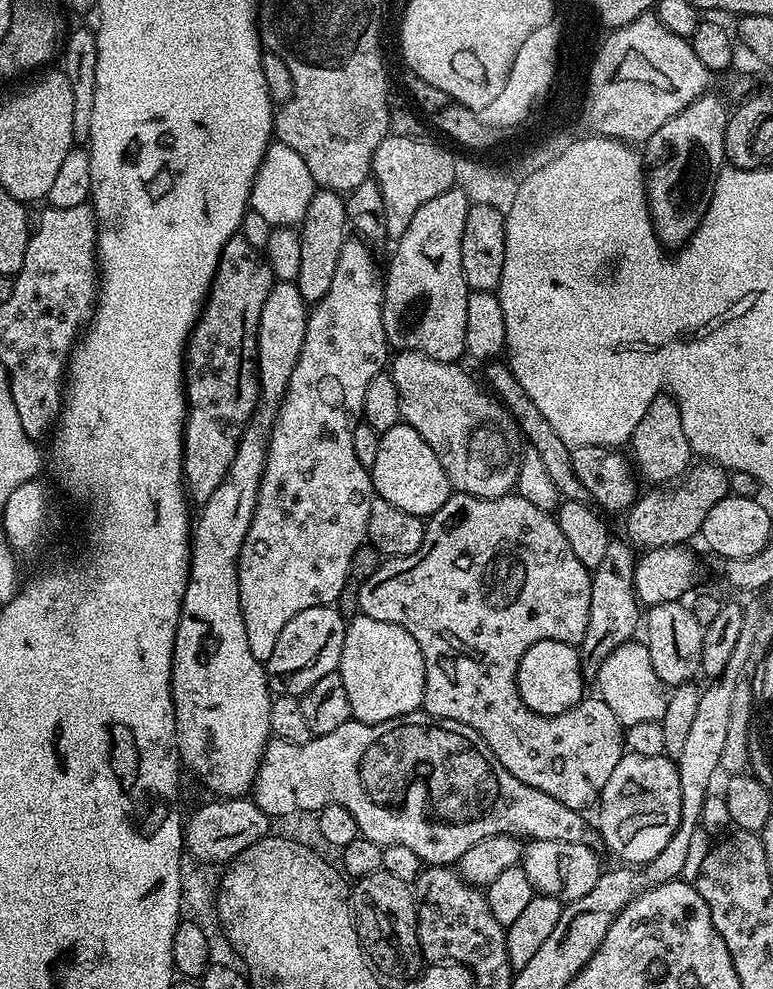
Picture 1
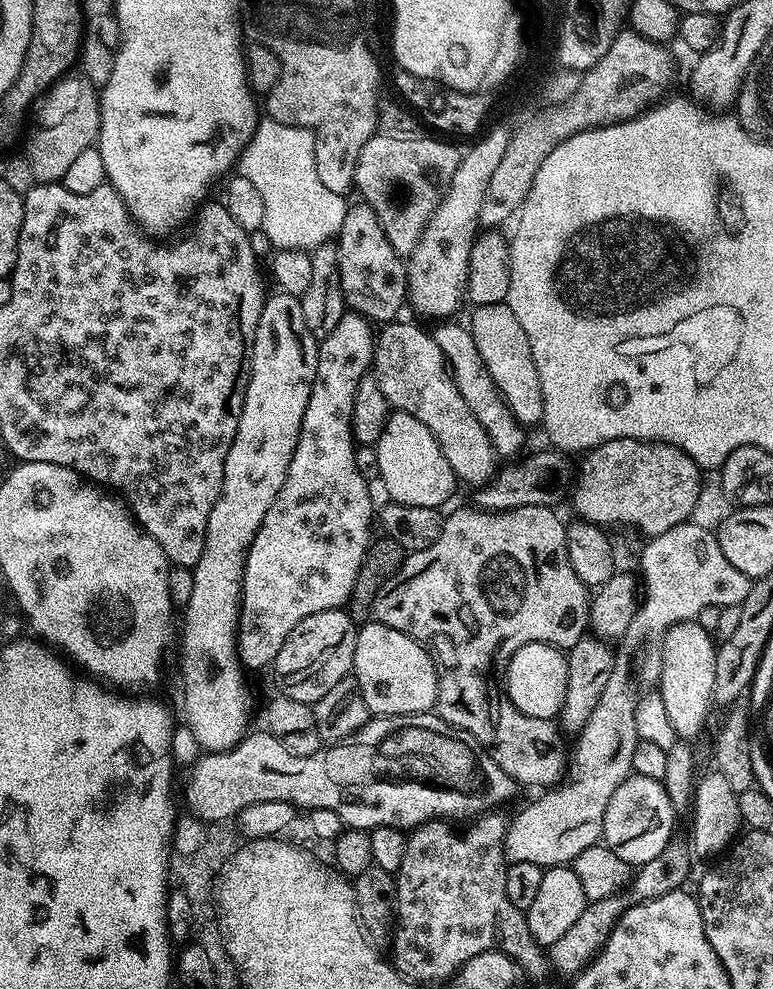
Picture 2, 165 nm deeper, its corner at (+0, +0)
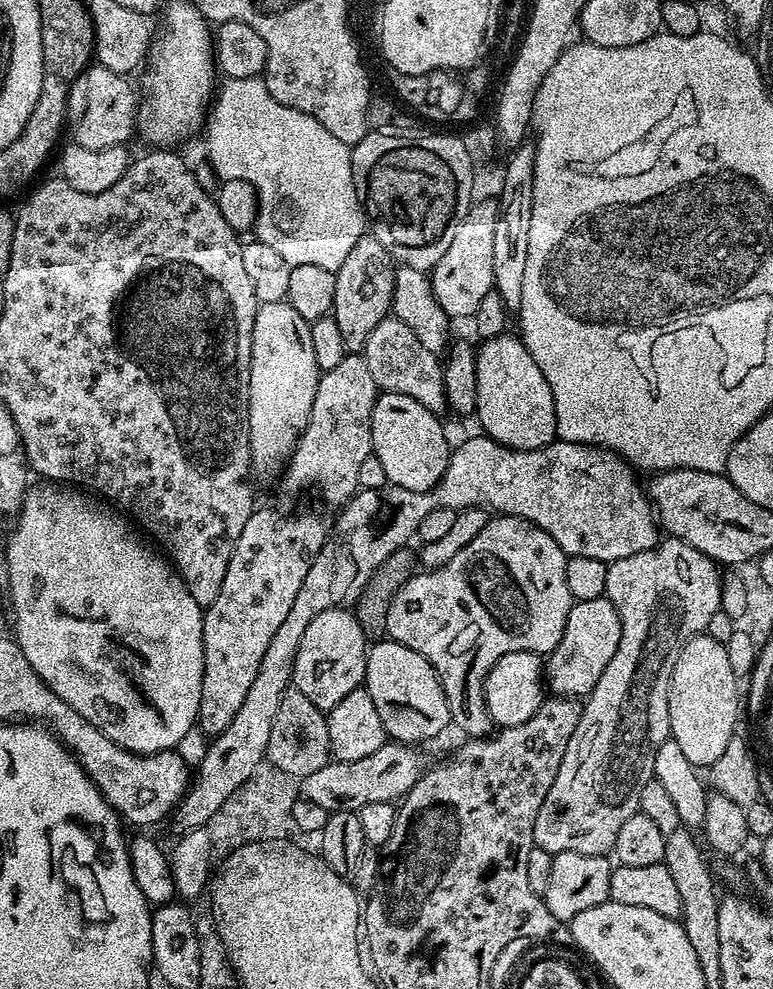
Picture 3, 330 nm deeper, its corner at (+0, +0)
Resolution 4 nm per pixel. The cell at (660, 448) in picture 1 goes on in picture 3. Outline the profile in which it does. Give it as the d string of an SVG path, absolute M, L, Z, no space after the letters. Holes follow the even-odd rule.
M475 434L469 440L464 440L460 445L451 449L448 465L446 466L446 474L440 479L440 483L432 487L431 492L411 492L397 484L386 483L383 484L378 490L370 490L369 488L360 488L356 495L339 509L340 517L336 520L336 525L331 525L330 531L325 535L324 545L320 547L320 552L314 558L314 562L310 566L310 570L306 570L306 578L302 578L302 586L298 590L298 594L294 597L294 603L290 606L289 612L286 614L286 622L282 622L282 626L278 626L278 631L275 632L274 638L270 638L270 646L266 646L266 654L262 654L262 662L258 666L258 674L254 674L254 683L250 685L250 690L246 690L246 699L242 701L242 707L238 709L238 714L234 714L234 719L230 721L230 726L226 726L226 730L222 730L217 736L209 743L208 749L205 752L205 757L199 760L198 767L195 769L194 775L191 777L188 785L187 792L176 806L176 811L170 817L170 825L176 831L176 834L183 834L192 829L203 829L210 822L210 818L214 816L222 804L252 774L260 764L265 763L268 755L268 743L270 742L270 729L274 726L274 718L278 715L278 705L282 703L282 694L286 694L288 688L293 687L292 671L294 670L294 658L298 650L298 642L302 642L302 634L306 634L306 626L310 626L310 622L314 618L318 618L318 614L322 614L322 610L334 610L335 608L348 608L355 605L356 600L362 594L362 590L366 586L366 582L370 582L370 574L374 570L378 570L378 566L382 566L382 562L386 562L386 558L390 558L390 554L394 554L394 550L405 547L409 543L408 539L413 539L416 536L418 526L422 522L422 518L426 518L426 514L430 514L430 510L435 508L483 508L491 510L493 513L502 516L517 516L519 520L528 520L534 526L538 526L542 530L546 530L546 534L550 534L550 538L554 538L554 542L558 542L558 546L563 550L565 556L581 556L582 558L598 558L605 562L614 560L621 560L622 558L630 558L630 554L642 554L642 550L650 550L656 547L658 541L661 539L662 532L658 527L656 513L653 509L651 500L648 499L645 489L642 484L636 481L637 473L634 471L631 464L627 460L623 460L617 452L610 452L607 448L593 446L588 442L581 442L575 444L569 440L561 440L559 438L552 441L545 448L538 450L514 450L502 446L498 441L491 440L488 436L483 434Z

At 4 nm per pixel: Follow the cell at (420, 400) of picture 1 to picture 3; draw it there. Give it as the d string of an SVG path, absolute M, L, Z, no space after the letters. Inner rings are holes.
M395 318L378 322L378 326L374 326L374 334L370 334L366 342L362 355L366 366L370 366L370 374L374 374L374 382L380 392L406 394L406 398L422 402L426 410L437 414L448 408L441 357L426 350L426 346L422 346L418 338L414 338L414 330L410 330L406 322Z

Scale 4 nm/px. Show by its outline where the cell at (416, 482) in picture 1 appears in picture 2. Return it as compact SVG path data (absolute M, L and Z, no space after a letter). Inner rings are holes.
M389 411L386 426L374 447L378 454L378 480L384 483L387 499L393 504L440 508L458 487L454 470L450 470L450 462L442 454L442 446L438 446L434 434L414 414Z

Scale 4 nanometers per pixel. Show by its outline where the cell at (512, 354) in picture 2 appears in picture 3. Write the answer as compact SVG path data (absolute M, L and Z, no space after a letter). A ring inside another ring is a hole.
M501 334L483 341L475 349L476 353L476 411L474 419L480 423L479 431L502 446L514 450L538 450L545 448L556 434L556 411L554 410L554 394L550 390L550 382L538 370L538 362L530 354L523 339L519 335Z

